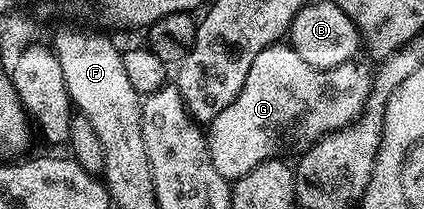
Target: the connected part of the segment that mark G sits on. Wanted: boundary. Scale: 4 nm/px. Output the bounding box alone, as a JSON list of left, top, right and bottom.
[205,43,372,180]

